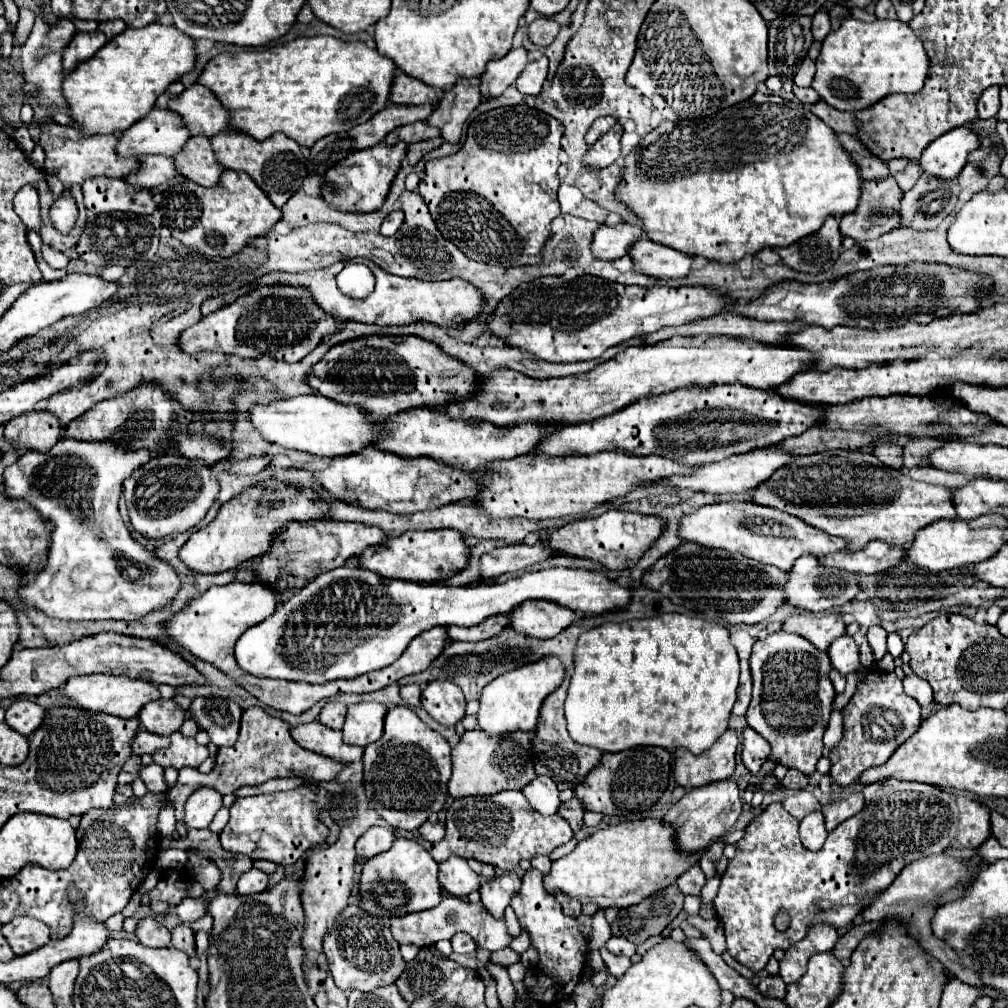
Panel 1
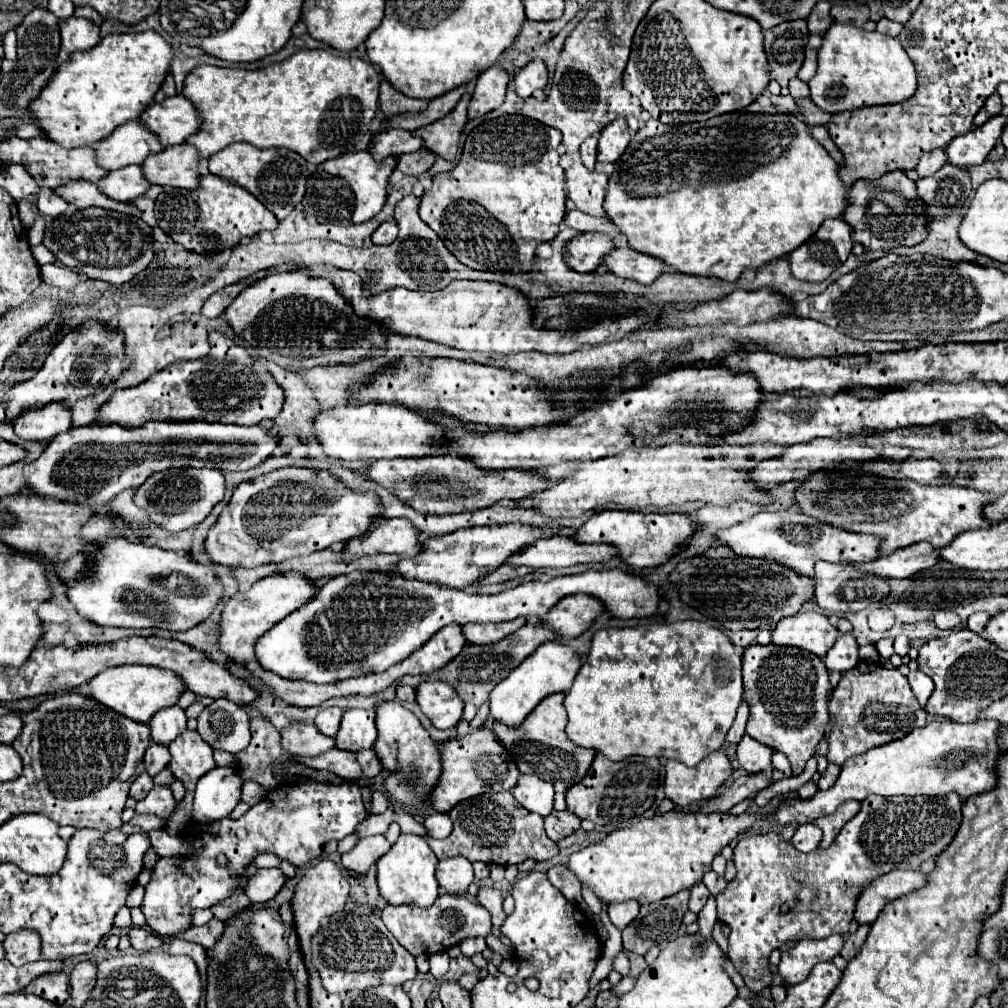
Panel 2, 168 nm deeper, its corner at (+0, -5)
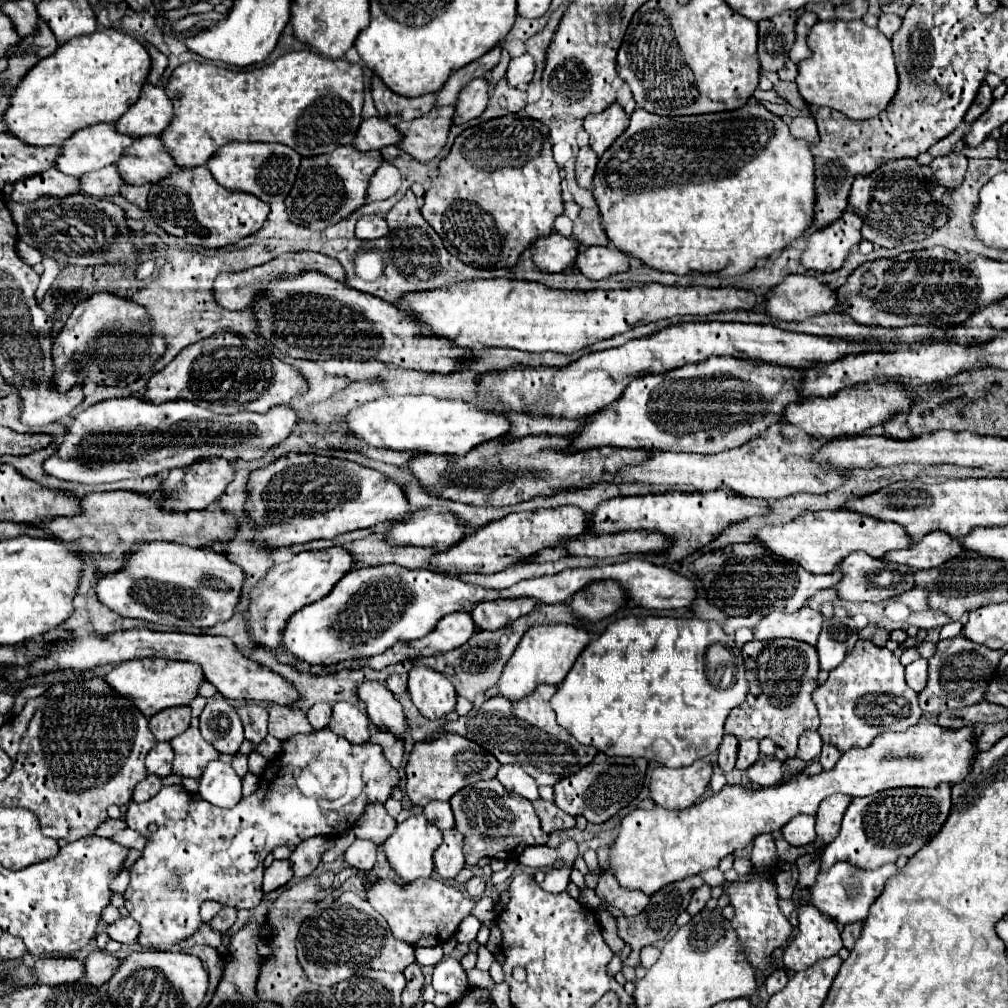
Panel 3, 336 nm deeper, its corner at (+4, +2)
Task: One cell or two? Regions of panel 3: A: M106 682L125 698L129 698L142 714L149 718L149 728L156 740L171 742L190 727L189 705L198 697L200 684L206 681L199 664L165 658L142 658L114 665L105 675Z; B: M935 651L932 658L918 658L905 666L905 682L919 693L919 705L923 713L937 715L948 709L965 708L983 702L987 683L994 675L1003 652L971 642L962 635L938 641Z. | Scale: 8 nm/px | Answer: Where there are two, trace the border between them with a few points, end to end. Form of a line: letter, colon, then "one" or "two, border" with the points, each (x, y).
A: two, border (188, 706), (177, 705), (172, 708), (166, 708), (155, 713), (149, 719)
B: two, border (927, 660), (927, 679), (919, 693)

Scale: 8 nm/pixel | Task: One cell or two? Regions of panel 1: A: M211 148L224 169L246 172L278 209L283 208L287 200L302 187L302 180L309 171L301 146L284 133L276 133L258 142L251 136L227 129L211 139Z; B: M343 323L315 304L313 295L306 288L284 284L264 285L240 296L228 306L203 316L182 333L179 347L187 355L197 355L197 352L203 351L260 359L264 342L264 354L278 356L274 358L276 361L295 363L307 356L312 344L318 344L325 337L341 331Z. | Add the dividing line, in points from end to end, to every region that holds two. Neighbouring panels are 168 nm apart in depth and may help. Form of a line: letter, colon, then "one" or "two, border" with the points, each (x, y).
A: one
B: one

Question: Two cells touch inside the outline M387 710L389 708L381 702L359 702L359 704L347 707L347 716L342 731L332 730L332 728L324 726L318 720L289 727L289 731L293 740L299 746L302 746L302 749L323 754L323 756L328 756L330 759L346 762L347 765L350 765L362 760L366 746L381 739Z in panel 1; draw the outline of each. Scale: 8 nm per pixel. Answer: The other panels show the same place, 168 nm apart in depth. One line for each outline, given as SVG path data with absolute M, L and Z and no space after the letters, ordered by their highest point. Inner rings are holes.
M375 701L348 706L342 728L344 743L364 749L381 739L387 710L385 704Z
M318 720L289 727L289 731L302 749L346 762L347 765L360 762L363 758L363 748L344 743L342 731L332 730Z

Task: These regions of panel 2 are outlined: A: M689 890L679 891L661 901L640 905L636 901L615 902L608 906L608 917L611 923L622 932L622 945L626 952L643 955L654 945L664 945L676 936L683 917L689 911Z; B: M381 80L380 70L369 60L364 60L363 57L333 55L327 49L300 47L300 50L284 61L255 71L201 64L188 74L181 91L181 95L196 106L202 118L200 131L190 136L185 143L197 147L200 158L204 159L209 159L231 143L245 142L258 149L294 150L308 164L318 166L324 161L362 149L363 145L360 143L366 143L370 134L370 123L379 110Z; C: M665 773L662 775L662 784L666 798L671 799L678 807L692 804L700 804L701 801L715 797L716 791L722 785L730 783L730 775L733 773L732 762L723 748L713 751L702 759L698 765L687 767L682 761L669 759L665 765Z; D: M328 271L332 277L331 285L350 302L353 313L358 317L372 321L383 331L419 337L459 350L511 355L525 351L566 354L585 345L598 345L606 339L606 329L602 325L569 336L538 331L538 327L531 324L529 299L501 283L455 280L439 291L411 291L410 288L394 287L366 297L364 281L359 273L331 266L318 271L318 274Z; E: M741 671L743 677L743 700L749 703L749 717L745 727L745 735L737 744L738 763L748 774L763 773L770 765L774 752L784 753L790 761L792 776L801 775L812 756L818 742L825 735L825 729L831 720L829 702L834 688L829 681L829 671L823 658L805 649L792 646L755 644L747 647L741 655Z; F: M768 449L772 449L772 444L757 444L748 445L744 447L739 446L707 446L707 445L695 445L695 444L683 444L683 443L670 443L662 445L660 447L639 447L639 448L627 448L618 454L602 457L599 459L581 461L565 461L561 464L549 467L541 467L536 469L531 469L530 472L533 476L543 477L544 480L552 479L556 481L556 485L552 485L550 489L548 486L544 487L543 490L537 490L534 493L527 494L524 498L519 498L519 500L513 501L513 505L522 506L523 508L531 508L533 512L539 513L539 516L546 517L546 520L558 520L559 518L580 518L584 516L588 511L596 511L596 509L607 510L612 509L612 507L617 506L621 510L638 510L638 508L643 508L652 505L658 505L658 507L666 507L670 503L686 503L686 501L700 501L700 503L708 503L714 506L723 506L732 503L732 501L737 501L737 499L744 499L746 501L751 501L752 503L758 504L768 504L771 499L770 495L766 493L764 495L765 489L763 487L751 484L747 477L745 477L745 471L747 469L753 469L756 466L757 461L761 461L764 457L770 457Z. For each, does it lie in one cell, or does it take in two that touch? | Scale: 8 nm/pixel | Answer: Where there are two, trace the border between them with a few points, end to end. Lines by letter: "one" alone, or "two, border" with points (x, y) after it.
A: two, border (641, 905), (637, 915), (621, 930)
B: one
C: one
D: one
E: two, border (745, 735), (748, 734), (774, 751)
F: one

